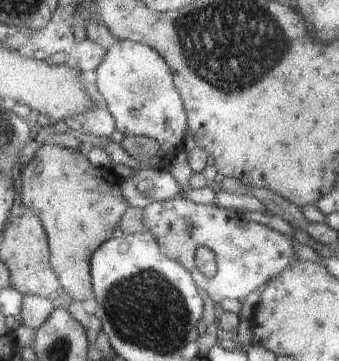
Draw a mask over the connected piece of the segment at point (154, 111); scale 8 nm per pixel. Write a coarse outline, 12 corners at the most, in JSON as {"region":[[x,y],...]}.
{"region":[[119,40],[96,70],[117,129],[184,149],[184,102],[152,47]]}

